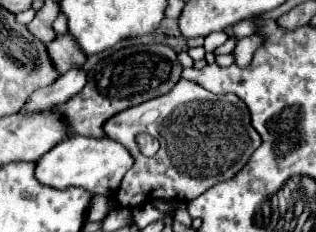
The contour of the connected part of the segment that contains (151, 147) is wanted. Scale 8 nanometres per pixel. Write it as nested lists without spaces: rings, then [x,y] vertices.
[[[138,135],[136,137],[136,143],[138,143],[138,147],[140,147],[140,151],[144,153],[144,155],[154,155],[156,151],[158,151],[158,141],[152,137],[152,135]]]

